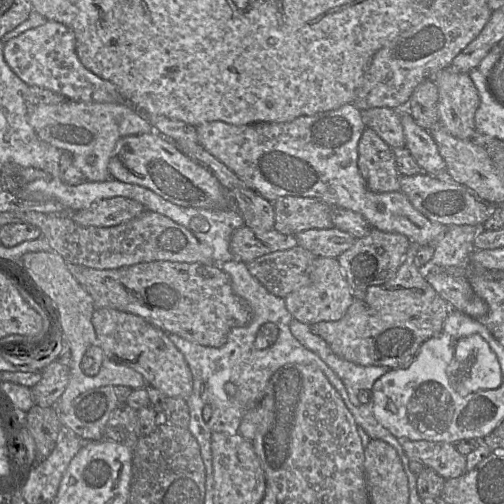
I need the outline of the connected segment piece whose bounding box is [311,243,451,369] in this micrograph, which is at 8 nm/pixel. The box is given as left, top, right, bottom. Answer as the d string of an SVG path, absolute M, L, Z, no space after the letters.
M410 243L395 275L384 284L368 287L363 296L356 296L341 319L311 325L334 354L360 366L397 369L411 360L426 340L442 331L451 307L427 281L425 271L415 265L419 248Z

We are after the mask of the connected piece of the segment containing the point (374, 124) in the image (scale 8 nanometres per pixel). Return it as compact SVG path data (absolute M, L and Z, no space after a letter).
M376 107L362 111L362 119L366 128L373 129L390 147L406 147L401 123L402 109Z

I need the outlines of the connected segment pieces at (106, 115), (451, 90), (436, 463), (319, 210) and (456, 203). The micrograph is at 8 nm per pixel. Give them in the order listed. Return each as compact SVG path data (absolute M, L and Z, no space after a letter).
M65 100L54 105L29 105L28 120L42 141L71 153L74 166L85 175L87 181L94 182L111 178L108 164L120 139L154 131L150 122L135 107L118 103Z
M449 65L431 79L438 89L440 125L451 135L470 140L476 131L474 115L480 99L468 73L454 70Z
M398 440L409 460L419 461L425 467L432 468L445 480L457 478L466 472L466 457L461 455L453 444Z
M284 196L274 202L274 230L282 234L292 234L311 230L332 228L330 212L332 207L327 203L309 197Z
M421 172L413 176L400 176L400 192L406 195L412 206L422 215L433 222L437 222L446 226L470 225L480 226L481 230L483 223L492 213L492 205L489 205L477 199L471 192L466 190L466 187L457 183L449 184L439 180L437 177Z

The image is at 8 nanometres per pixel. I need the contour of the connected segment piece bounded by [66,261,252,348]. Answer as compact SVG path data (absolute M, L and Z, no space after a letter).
M153 261L117 269L98 270L66 263L74 278L92 297L95 309L112 308L132 313L167 334L173 333L191 342L215 348L226 343L227 336L233 328L245 326L252 317L249 305L234 293L230 277L219 265Z

